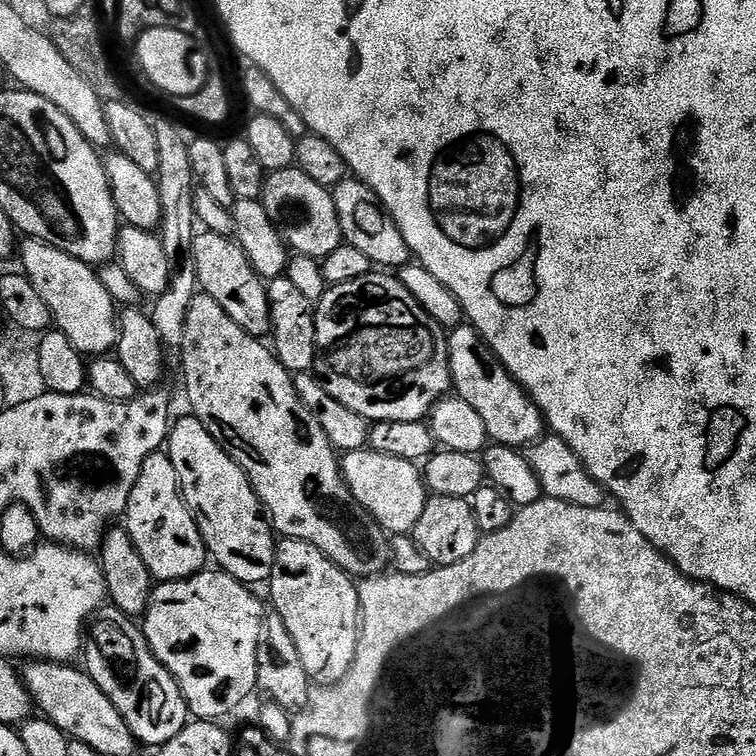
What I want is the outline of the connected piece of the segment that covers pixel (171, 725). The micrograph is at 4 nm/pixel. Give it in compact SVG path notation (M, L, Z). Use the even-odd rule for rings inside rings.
M104 606L97 611L86 632L83 667L94 682L118 706L118 714L126 718L130 730L141 745L159 746L170 742L190 723L188 703L184 701L178 682L168 672L168 667L158 662L150 650L137 621L114 606Z

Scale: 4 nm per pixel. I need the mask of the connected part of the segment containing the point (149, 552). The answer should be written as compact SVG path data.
M161 450L150 454L150 458L146 458L142 466L142 474L138 482L134 482L134 490L130 494L126 527L132 535L134 546L138 546L138 554L142 554L142 562L146 562L149 574L157 581L185 580L205 571L207 564L204 563L209 563L208 547L204 545L200 527L196 524L187 502L184 501L184 494L180 491L178 482L178 470L174 470L174 462L168 456L167 451Z

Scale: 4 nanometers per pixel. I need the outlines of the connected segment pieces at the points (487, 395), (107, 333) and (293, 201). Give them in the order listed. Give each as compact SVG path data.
M465 322L451 329L448 337L448 357L452 370L452 383L459 399L465 400L486 422L489 441L505 444L507 448L527 449L546 432L546 421L540 407L528 391L512 377L506 366L494 354L490 345L480 337L480 331Z
M25 239L19 245L18 257L23 275L42 294L42 298L52 311L55 327L66 338L70 338L73 348L88 358L100 358L111 353L120 338L118 305L102 286L99 271L93 265L82 262L58 246L43 244L41 240Z
M299 166L267 173L262 203L270 214L270 218L275 220L282 229L282 235L293 253L313 258L323 258L334 254L334 250L338 250L338 246L344 240L332 192L318 182L314 182L314 178L310 178L310 174L306 174Z

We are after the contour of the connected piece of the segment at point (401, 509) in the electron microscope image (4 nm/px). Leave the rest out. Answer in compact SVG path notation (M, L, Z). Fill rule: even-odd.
M371 450L350 452L343 457L344 480L360 505L384 527L389 534L408 534L422 518L430 499L421 469L413 461L390 458Z

